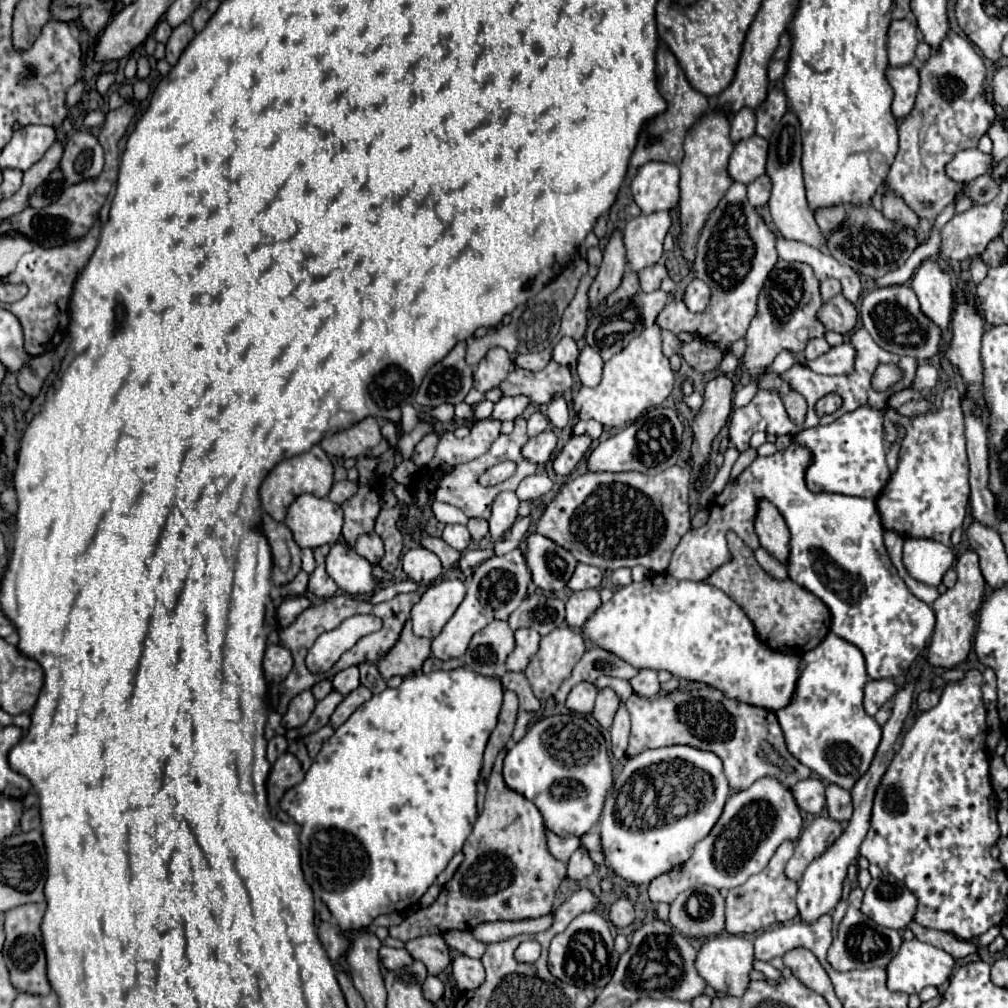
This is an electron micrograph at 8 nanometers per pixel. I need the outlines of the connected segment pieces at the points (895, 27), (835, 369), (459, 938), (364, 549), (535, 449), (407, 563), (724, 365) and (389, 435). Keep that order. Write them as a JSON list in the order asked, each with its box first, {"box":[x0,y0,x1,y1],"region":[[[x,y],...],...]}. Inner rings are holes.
[{"box":[887,19,919,67],"region":[[[907,19],[893,21],[889,27],[889,43],[887,43],[889,65],[891,67],[909,65],[915,57],[917,43],[919,43],[919,33],[911,21]]]},{"box":[805,343,855,375],"region":[[[841,343],[817,359],[807,359],[805,367],[823,375],[841,375],[843,371],[851,371],[851,359],[855,359],[855,351],[851,351],[849,343]]]},{"box":[443,931,485,959],"region":[[[445,931],[443,939],[451,949],[457,949],[459,953],[475,957],[475,959],[479,959],[485,951],[485,945],[481,941],[477,941],[471,935],[471,931]]]},{"box":[355,531,383,565],"region":[[[375,531],[363,533],[355,541],[355,551],[361,557],[365,557],[367,561],[371,561],[373,565],[377,565],[379,559],[383,557],[383,541],[381,541],[381,537]]]},{"box":[523,429,557,465],"region":[[[547,429],[537,437],[529,439],[527,447],[523,449],[523,455],[527,455],[527,459],[531,459],[533,463],[543,465],[551,459],[551,453],[555,451],[555,447],[557,447],[557,435],[551,429]]]},{"box":[403,547,441,583],"region":[[[415,547],[403,555],[403,571],[415,583],[433,583],[441,575],[441,561],[435,553]]]},{"box":[719,352,740,375],"region":[[[728,352],[723,357],[720,367],[719,367],[719,373],[724,375],[732,375],[736,372],[736,370],[740,366],[740,361],[737,359],[731,352]]]},{"box":[381,421,398,447],"region":[[[386,421],[385,424],[381,427],[381,434],[384,439],[386,439],[390,445],[390,447],[395,447],[398,439],[396,428],[393,422]]]}]

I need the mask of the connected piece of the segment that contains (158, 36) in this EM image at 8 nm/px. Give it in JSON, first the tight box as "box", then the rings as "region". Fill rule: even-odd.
{"box":[153,21,171,43],"region":[[[159,21],[157,23],[157,27],[155,27],[155,31],[153,31],[153,37],[155,37],[155,41],[159,41],[159,43],[165,43],[167,39],[169,39],[169,35],[171,35],[171,27],[169,27],[169,23],[167,21]]]}

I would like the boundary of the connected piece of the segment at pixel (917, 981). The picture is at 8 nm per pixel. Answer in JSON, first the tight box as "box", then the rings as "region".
{"box":[885,939,953,993],"region":[[[917,939],[911,941],[903,941],[897,955],[887,963],[885,971],[887,971],[887,987],[891,991],[903,991],[903,993],[919,993],[923,987],[933,985],[939,987],[943,985],[951,971],[953,971],[953,957],[949,953],[945,953],[943,949],[937,949],[929,943],[921,943]]]}

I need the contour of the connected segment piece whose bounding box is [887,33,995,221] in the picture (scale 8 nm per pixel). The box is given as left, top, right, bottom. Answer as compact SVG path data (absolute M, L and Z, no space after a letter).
M949 33L919 71L921 87L911 115L899 123L899 151L889 169L889 187L921 217L935 219L959 191L965 191L977 205L989 203L989 177L983 183L951 183L943 175L943 163L953 159L959 149L975 147L995 121L993 103L985 93L985 65L973 45Z

